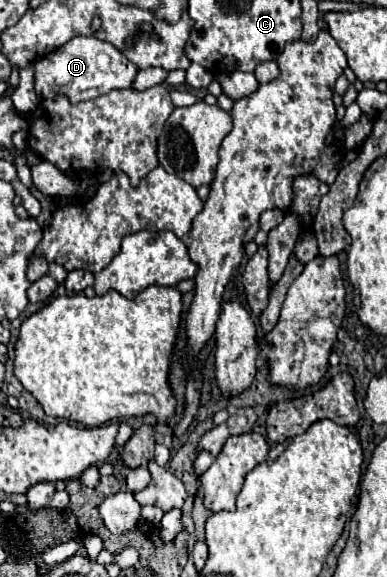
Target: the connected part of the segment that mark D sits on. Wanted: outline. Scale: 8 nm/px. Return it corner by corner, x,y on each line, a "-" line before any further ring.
74,37
56,51
36,59
32,63
32,69
34,69
34,91
40,101
52,99
56,95
66,95
70,103
94,99
112,89
128,89
138,71
138,67
130,63
122,55
122,51
118,51
108,41
100,41
96,37

